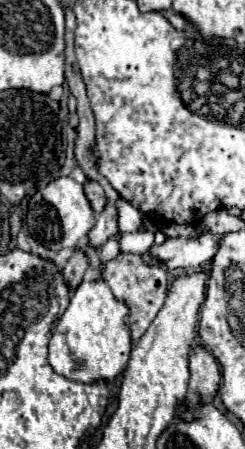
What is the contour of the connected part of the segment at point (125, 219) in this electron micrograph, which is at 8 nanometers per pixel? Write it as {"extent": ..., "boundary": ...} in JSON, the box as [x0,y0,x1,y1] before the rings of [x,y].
{"extent":[116,199,142,231],"boundary":[[[118,199],[116,201],[116,209],[118,209],[118,229],[120,231],[138,231],[142,227],[142,215],[138,209],[134,209],[128,201]]]}

